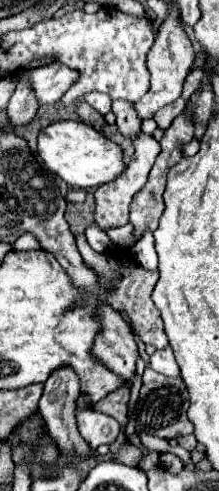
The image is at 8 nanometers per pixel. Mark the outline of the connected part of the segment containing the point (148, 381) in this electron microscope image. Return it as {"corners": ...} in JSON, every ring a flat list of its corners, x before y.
{"corners":[[146,368,142,376,142,388,136,402,136,432,154,434,158,438,176,438,182,434,192,434,192,424,186,416,188,410,188,392,182,378,166,378,150,368]]}

